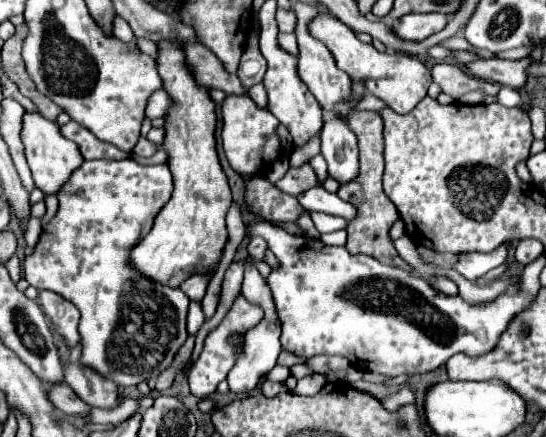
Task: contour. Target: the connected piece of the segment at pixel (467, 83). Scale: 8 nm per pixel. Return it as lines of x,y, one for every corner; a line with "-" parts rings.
436,64
432,68
432,80
442,88
444,94
452,96
454,100
458,100
460,96
480,90
480,92
488,92
488,82
470,76
466,70
462,70
460,66
454,64

